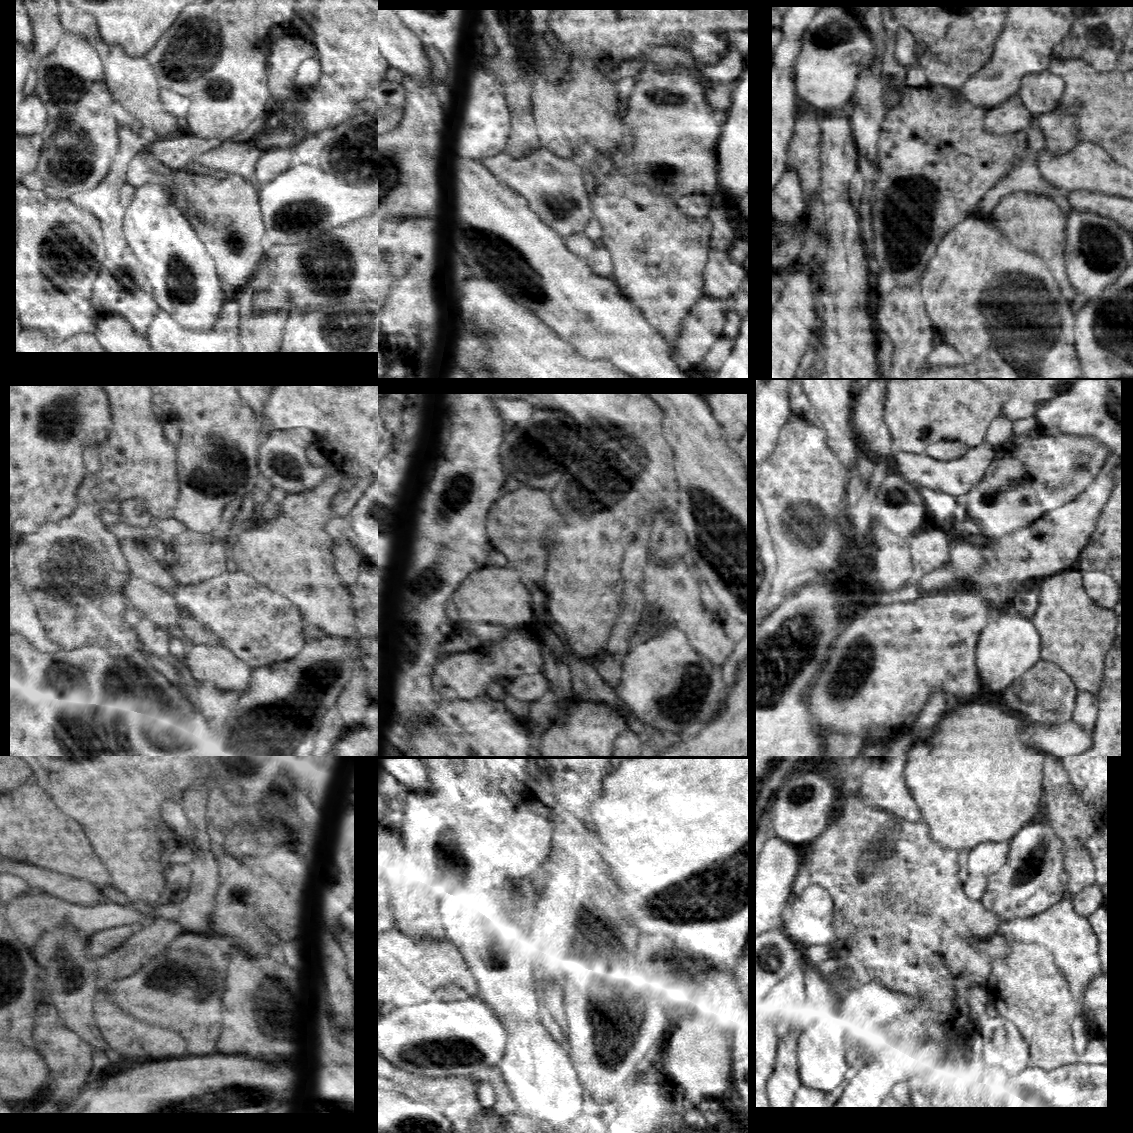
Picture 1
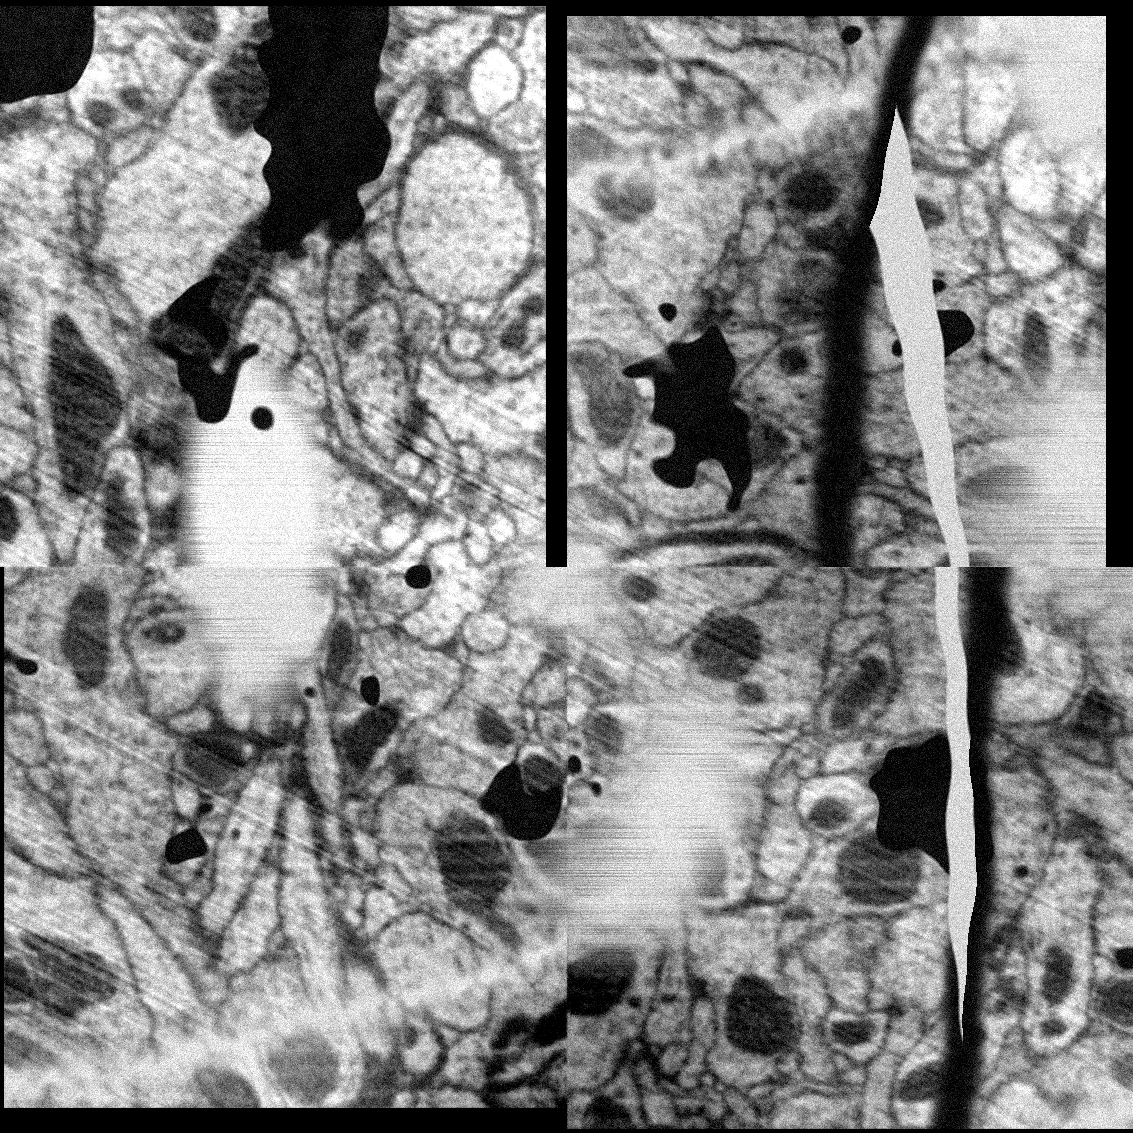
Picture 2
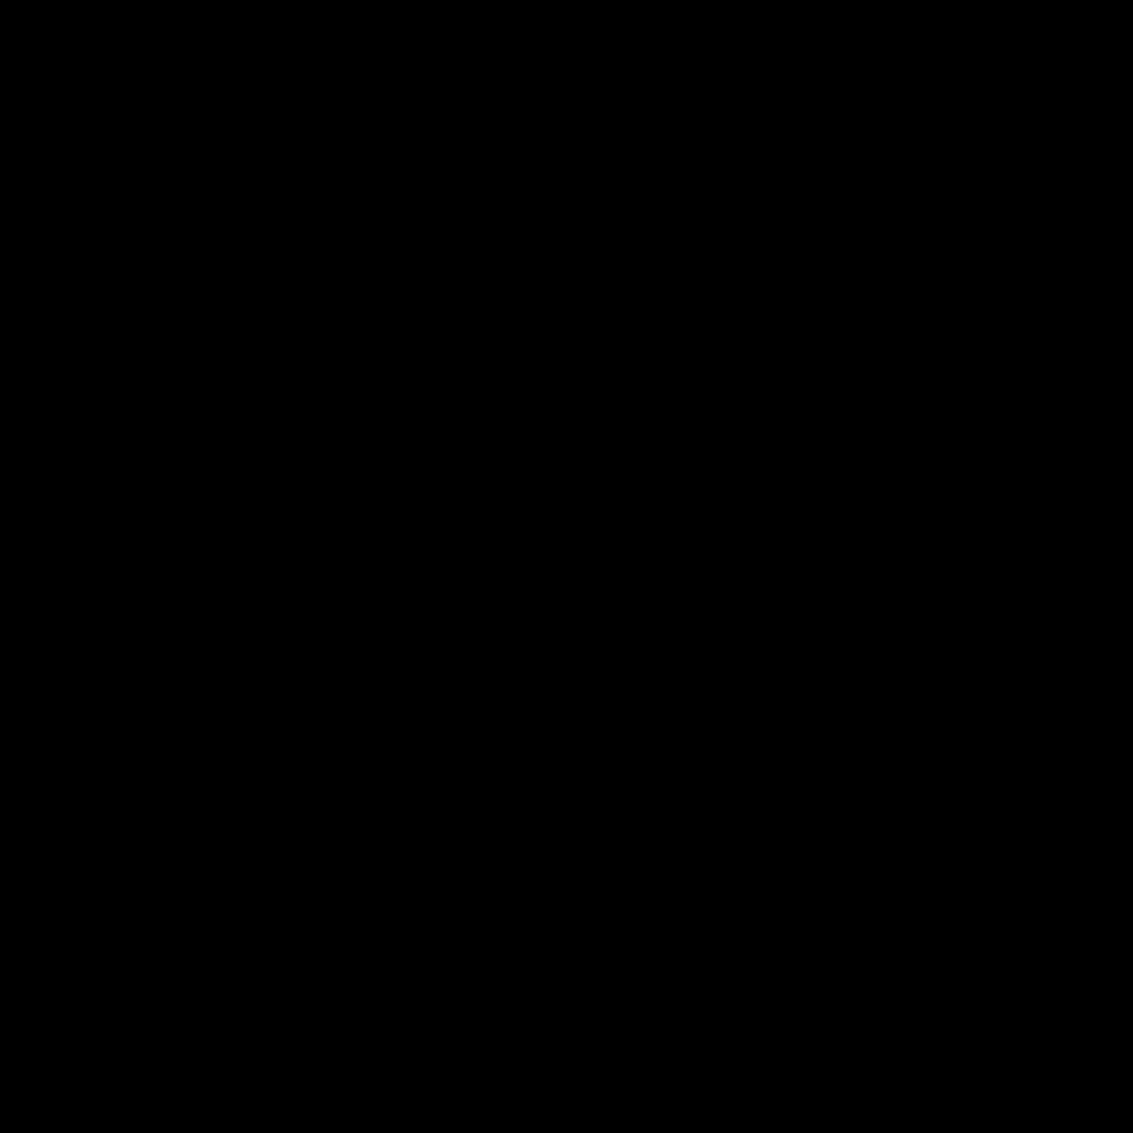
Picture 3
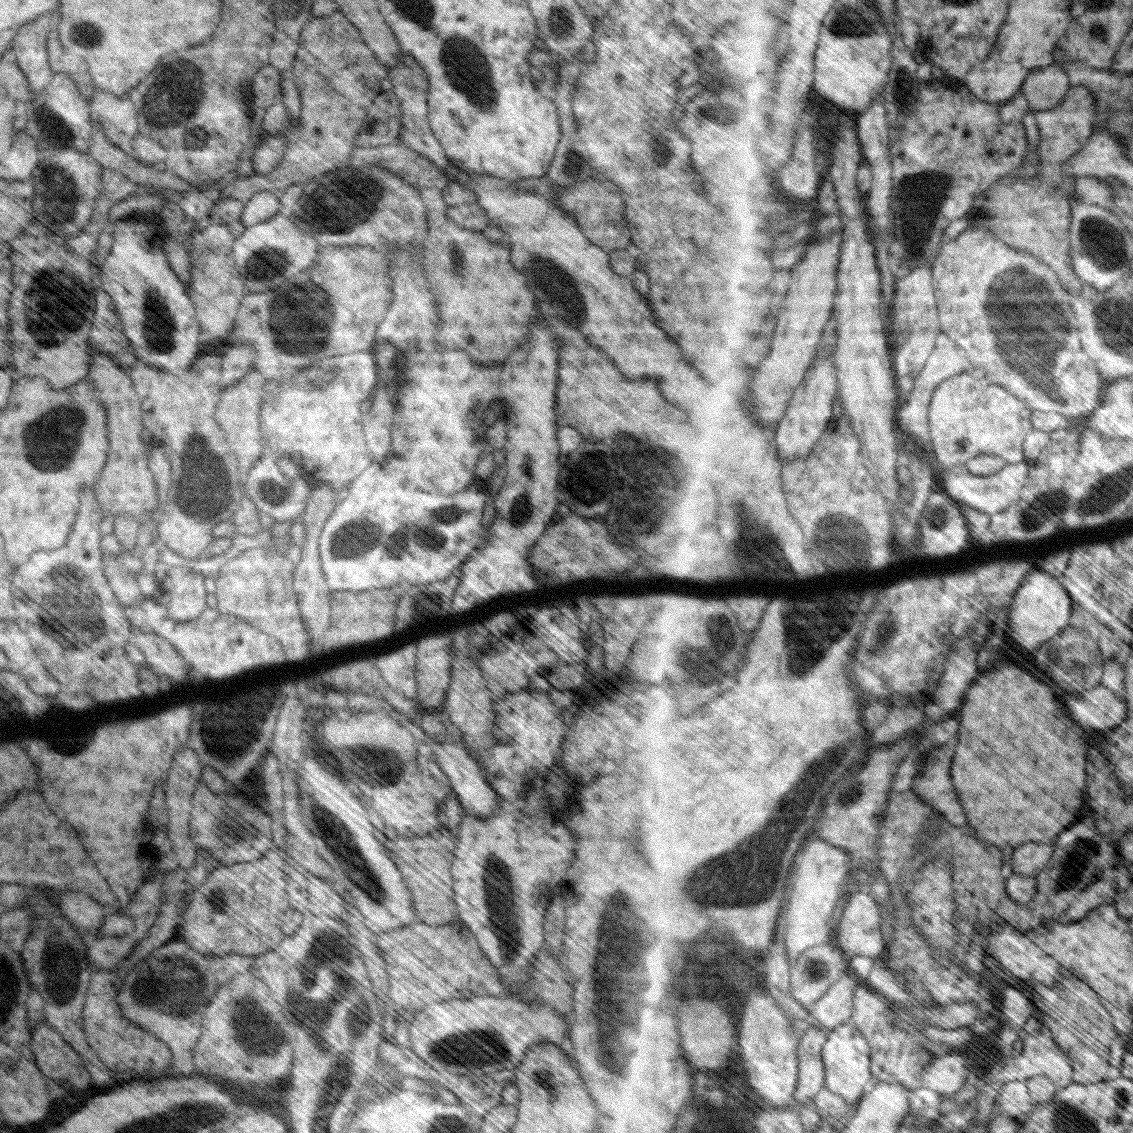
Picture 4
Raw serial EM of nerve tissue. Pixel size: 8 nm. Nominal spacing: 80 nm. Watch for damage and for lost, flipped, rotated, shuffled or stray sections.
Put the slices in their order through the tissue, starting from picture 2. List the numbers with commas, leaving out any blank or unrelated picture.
2, 4, 1

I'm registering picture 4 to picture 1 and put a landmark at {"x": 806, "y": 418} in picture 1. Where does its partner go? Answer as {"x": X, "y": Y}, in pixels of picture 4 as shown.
{"x": 843, "y": 429}

